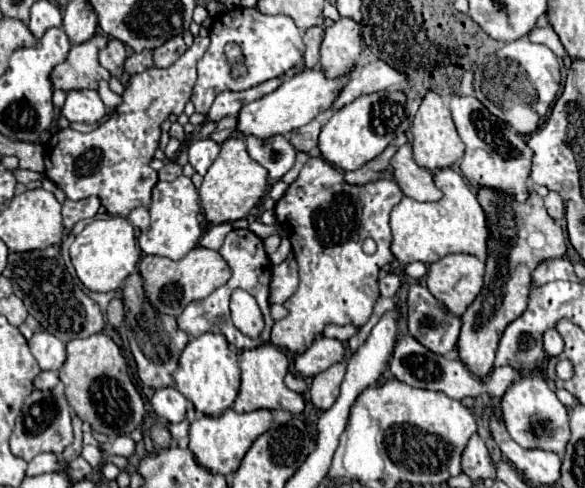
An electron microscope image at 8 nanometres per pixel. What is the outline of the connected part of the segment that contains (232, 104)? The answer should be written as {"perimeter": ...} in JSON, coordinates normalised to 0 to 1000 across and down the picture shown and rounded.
{"perimeter":[[[479,154],[479,158],[468,158],[468,162],[462,162],[462,166],[451,166],[451,170],[438,174],[438,178],[431,178],[431,182],[410,186],[410,191],[379,186],[379,191],[369,199],[366,215],[362,215],[362,223],[359,223],[359,232],[356,232],[356,244],[376,248],[376,244],[386,240],[386,236],[407,236],[407,227],[410,227],[414,215],[431,211],[431,207],[438,207],[438,203],[444,203],[444,199],[451,199],[451,195],[472,186],[472,182],[479,178],[479,170],[482,170],[482,154]]]}

